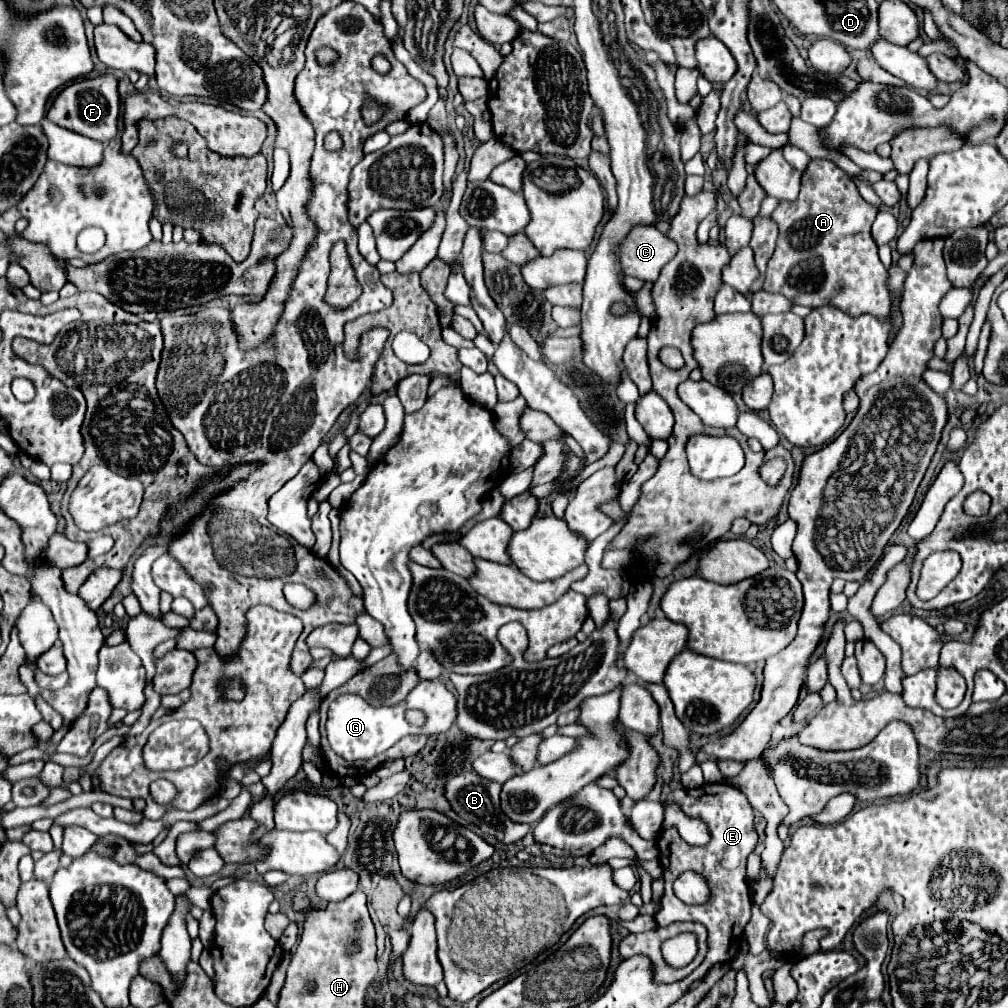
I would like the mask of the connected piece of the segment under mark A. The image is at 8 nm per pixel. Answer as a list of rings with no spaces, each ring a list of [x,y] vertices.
[[[813,159],[801,179],[801,193],[795,201],[781,201],[773,211],[773,219],[779,225],[779,239],[775,253],[767,263],[763,289],[769,293],[781,293],[797,305],[819,307],[835,305],[853,317],[861,313],[873,313],[877,317],[887,317],[889,313],[889,291],[887,291],[887,269],[883,267],[877,243],[873,241],[869,229],[875,221],[877,209],[869,205],[855,189],[851,177],[839,169],[833,161]]]

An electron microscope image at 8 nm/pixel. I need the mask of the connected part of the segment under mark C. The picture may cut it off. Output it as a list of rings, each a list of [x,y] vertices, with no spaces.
[[[635,227],[621,247],[621,265],[625,275],[653,283],[675,253],[675,241],[657,231],[657,227]]]

